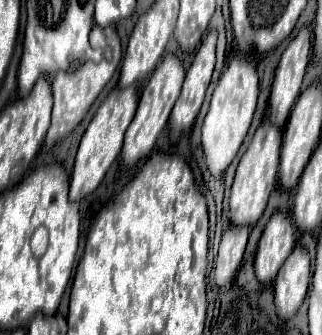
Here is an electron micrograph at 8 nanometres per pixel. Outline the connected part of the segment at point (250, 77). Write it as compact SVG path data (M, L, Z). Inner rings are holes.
M242 55L232 57L224 67L220 81L212 93L210 109L206 113L202 125L202 149L206 157L206 165L212 175L222 175L230 161L236 157L248 129L252 123L252 115L258 99L258 73L256 67Z

